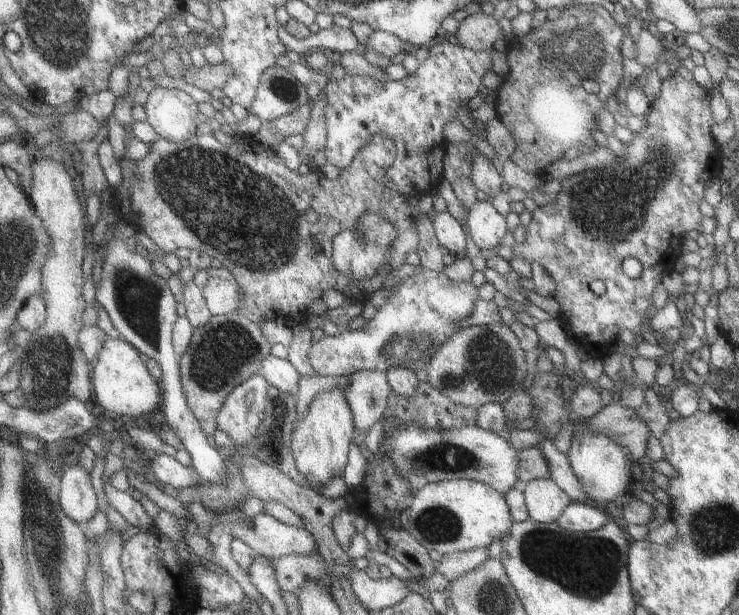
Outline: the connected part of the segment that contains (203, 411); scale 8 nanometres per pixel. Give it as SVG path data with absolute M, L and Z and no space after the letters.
M240 312L214 315L210 324L196 329L192 344L180 362L182 384L190 408L212 444L219 429L218 416L228 397L254 374L260 374L262 364L272 355L272 345L261 323Z

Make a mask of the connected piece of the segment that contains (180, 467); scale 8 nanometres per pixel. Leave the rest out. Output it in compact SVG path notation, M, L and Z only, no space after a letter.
M158 453L151 465L159 481L174 486L178 491L205 483L194 466L184 466L174 455Z

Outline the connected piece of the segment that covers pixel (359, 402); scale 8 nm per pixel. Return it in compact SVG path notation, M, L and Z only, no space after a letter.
M362 368L352 372L347 378L349 381L343 391L354 414L354 422L358 426L358 436L354 442L360 447L364 446L370 428L386 414L388 396L392 394L392 388L386 371L379 369Z

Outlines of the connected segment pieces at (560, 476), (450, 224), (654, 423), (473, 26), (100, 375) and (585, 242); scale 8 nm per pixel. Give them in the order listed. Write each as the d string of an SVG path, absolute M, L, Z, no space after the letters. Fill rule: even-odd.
M548 438L544 439L536 445L536 448L542 450L542 454L548 462L550 479L556 483L556 486L566 492L572 501L588 502L588 496L586 496L582 484L578 482L568 457L556 449L553 441Z
M447 210L438 214L431 214L431 224L438 242L444 248L448 248L449 252L456 256L464 255L466 237L468 236L465 234L465 228L454 216L450 215Z
M648 386L645 390L645 403L636 408L636 414L640 420L646 422L646 426L650 428L650 433L654 436L660 436L666 432L668 424L672 422L669 417L670 406L668 400L658 396L653 390L653 386Z
M482 12L470 14L459 22L455 36L466 48L482 52L491 50L502 35L498 22L498 18Z
M117 334L106 342L106 348L102 348L93 367L94 392L104 408L114 410L119 415L130 414L130 418L134 418L140 414L148 414L160 406L162 388L142 355L139 348Z
M681 66L676 69L672 75L668 76L661 82L660 92L655 97L653 103L651 103L650 112L646 117L646 126L635 132L630 140L630 144L625 143L624 154L619 158L616 156L616 162L602 168L602 170L586 170L582 174L576 176L570 176L570 178L562 179L562 192L558 193L558 198L546 206L538 207L532 213L532 220L530 224L526 226L526 236L522 242L517 242L512 246L512 252L514 252L514 259L520 258L520 260L526 260L526 263L532 264L532 262L538 262L546 272L552 277L552 280L556 283L556 292L553 293L553 298L560 305L560 318L559 320L565 329L569 330L572 334L572 338L576 342L580 342L582 346L582 338L584 342L590 342L590 344L604 344L604 342L610 342L614 336L617 336L620 328L628 328L633 333L642 332L642 323L646 311L653 305L652 294L654 294L654 288L661 284L664 273L674 269L674 263L677 257L682 252L680 248L681 240L686 236L686 233L690 230L697 230L702 233L702 218L704 217L698 208L700 208L700 200L703 199L704 189L708 182L716 180L721 176L722 166L722 152L720 151L720 145L717 144L712 136L711 128L713 125L712 114L710 110L710 98L711 92L702 88L692 76L692 71ZM626 258L636 258L642 264L642 274L638 278L629 278L622 270L622 261ZM596 280L600 280L606 287L606 291L602 295L597 295L590 290L590 284Z

